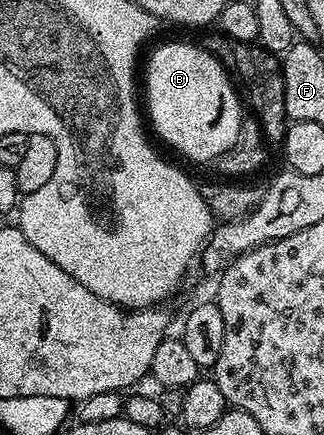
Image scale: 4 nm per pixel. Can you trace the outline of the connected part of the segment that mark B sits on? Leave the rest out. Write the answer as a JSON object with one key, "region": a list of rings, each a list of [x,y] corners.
{"region":[[[170,41],[167,45],[162,45],[150,57],[150,62],[146,65],[146,101],[150,104],[150,117],[148,113],[148,121],[154,124],[154,129],[175,149],[178,153],[183,153],[186,157],[191,157],[194,161],[210,161],[217,162],[219,157],[224,155],[224,151],[228,151],[228,147],[232,147],[232,143],[236,143],[236,135],[240,135],[240,127],[244,120],[244,106],[234,88],[234,84],[230,82],[230,76],[226,74],[226,70],[222,68],[222,64],[211,55],[208,50],[202,48],[201,44],[194,43],[189,45],[186,41]]]}

